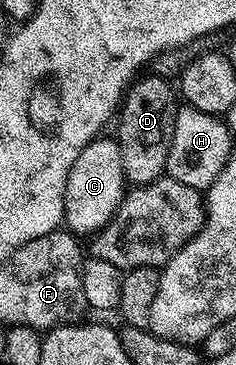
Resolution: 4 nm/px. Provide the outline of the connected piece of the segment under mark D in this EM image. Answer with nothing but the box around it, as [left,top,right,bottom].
[114,76,178,187]

